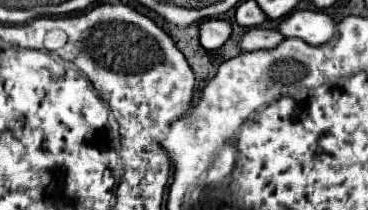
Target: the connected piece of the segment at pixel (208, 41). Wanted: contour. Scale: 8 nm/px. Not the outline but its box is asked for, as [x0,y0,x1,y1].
[200,19,232,51]

